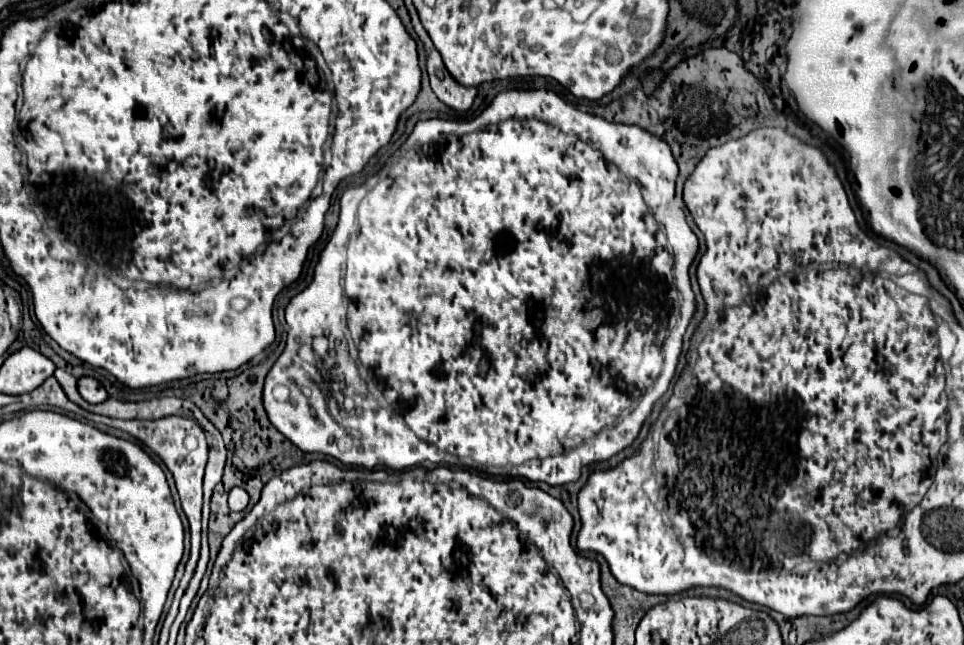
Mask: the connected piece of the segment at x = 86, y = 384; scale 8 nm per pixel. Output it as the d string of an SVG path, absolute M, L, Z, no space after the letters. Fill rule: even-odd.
M83 376L79 378L79 392L81 396L91 402L91 404L99 404L99 402L105 402L109 396L107 396L107 390L95 380L95 378L89 378L89 376Z

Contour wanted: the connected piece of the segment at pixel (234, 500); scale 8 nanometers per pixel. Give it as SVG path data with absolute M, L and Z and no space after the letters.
M237 486L237 488L233 488L233 490L229 492L229 508L231 508L233 512L245 510L247 502L249 502L249 494L247 494L243 488Z

